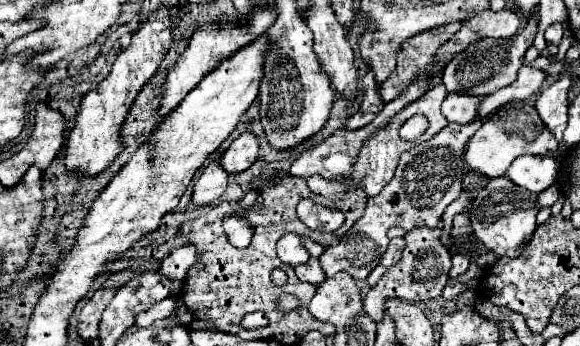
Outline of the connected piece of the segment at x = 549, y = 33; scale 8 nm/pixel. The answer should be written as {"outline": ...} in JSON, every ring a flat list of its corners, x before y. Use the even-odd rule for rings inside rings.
{"outline":[[560,23,550,25,544,35,546,35,546,43,548,43,548,45,558,45,560,39,562,39,562,25,560,25]]}

